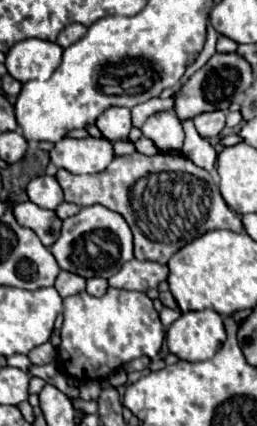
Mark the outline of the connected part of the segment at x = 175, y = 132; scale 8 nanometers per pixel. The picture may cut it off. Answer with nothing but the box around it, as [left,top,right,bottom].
[141,111,183,155]

